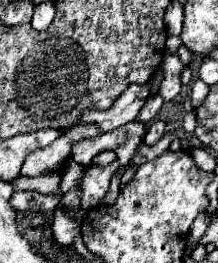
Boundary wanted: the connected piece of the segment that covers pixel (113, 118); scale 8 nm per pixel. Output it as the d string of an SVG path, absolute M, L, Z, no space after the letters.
M149 83L147 85L129 85L117 99L111 109L85 109L79 115L77 125L95 125L99 131L113 131L129 121L135 121L139 109L145 105L149 97Z

